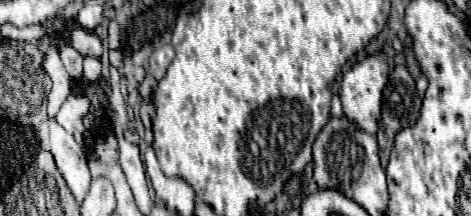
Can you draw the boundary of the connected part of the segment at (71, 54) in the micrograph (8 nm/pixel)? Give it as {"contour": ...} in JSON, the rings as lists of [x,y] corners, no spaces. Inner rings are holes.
{"contour":[[[60,49],[60,59],[72,79],[82,77],[82,55],[76,49]]]}

